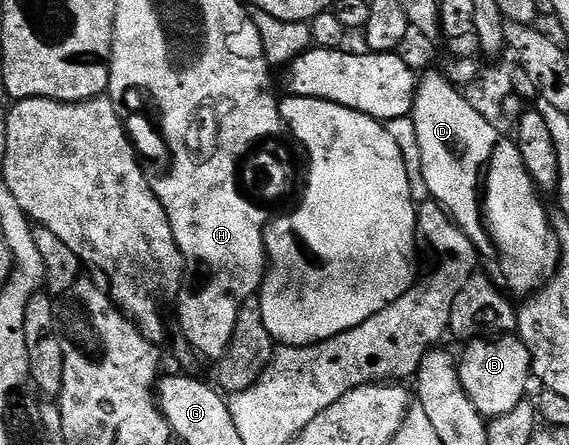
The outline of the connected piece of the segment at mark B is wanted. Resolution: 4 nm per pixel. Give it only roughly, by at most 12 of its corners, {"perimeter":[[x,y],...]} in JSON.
{"perimeter":[[518,337],[466,344],[465,393],[488,420],[528,398],[531,351]]}

